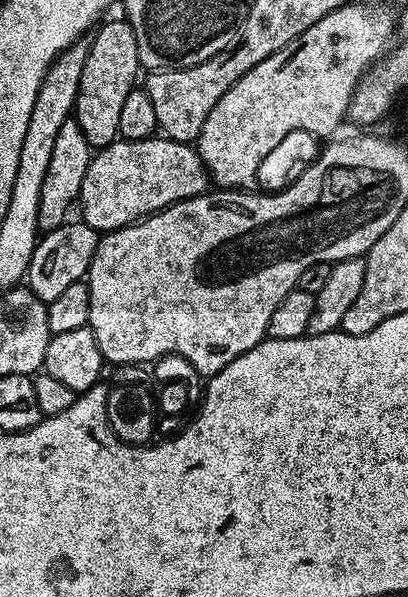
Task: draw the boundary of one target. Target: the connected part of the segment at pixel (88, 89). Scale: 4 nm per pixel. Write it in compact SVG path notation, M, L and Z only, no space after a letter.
M125 20L105 22L97 27L98 35L90 42L88 60L84 60L84 72L80 76L80 88L72 115L80 132L84 132L94 148L106 146L119 137L120 111L130 90L135 89L137 82L134 81L140 73L136 32L132 32L129 22Z

